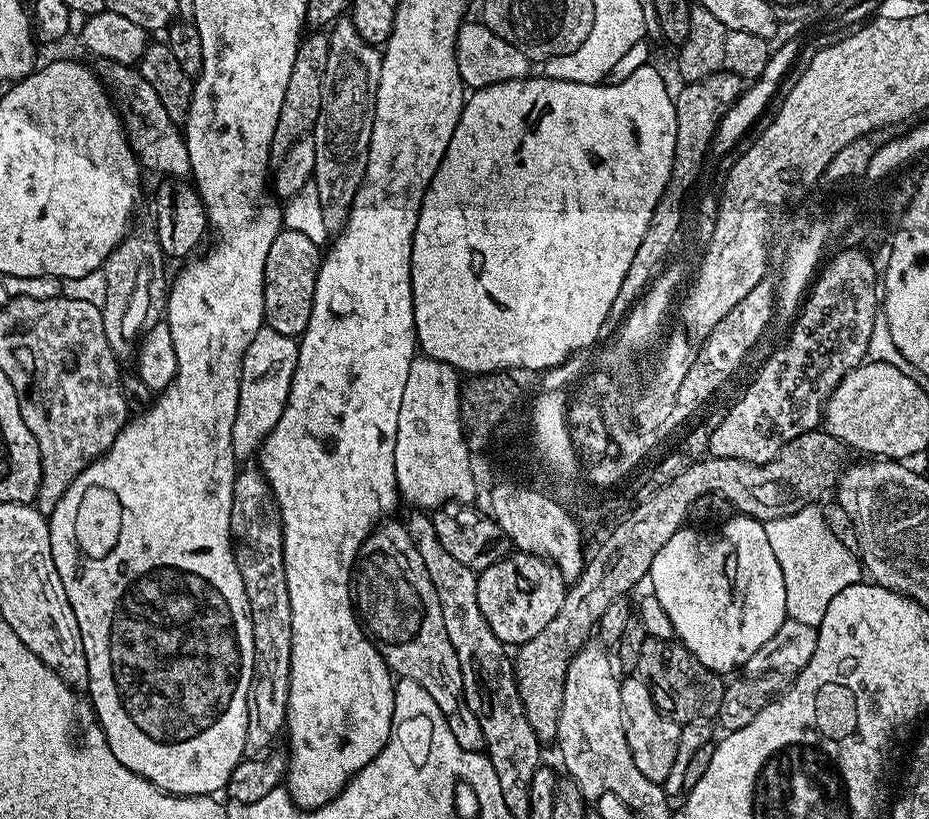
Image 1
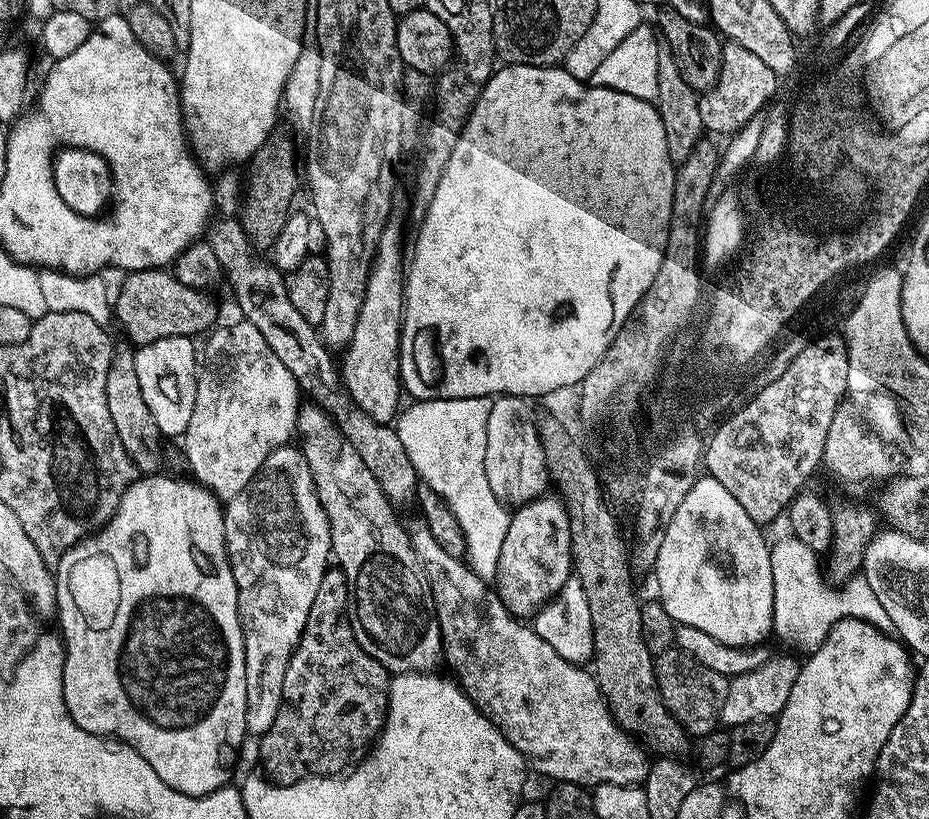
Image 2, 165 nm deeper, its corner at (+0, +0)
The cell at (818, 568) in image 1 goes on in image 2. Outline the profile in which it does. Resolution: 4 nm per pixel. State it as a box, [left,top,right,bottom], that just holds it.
[770,534,856,646]

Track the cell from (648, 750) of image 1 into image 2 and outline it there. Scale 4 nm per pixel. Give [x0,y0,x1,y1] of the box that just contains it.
[407,520,650,786]

